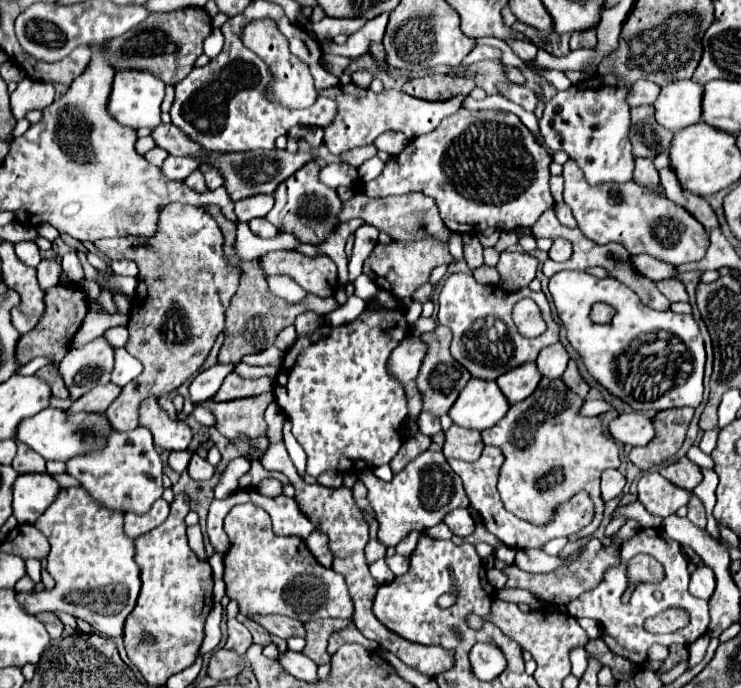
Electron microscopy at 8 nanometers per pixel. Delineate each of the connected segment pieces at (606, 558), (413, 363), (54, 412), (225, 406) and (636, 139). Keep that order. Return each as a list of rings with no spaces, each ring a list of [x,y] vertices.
[[[590,539],[586,545],[584,545],[584,553],[580,559],[572,561],[570,565],[564,565],[556,571],[550,571],[550,573],[526,573],[522,569],[518,569],[516,565],[510,565],[510,567],[504,567],[504,575],[508,577],[506,581],[506,587],[514,587],[514,589],[526,589],[530,591],[534,597],[546,601],[546,603],[552,603],[552,605],[558,605],[558,607],[564,607],[568,605],[572,599],[576,599],[578,595],[582,595],[584,591],[592,589],[600,579],[602,579],[602,573],[616,565],[620,561],[620,555],[618,555],[618,547],[616,545],[610,545],[610,547],[604,547],[598,539]]]
[[[408,335],[390,355],[388,359],[388,373],[402,383],[404,391],[406,391],[406,399],[408,405],[408,416],[417,423],[419,414],[422,411],[422,401],[420,401],[420,393],[414,385],[414,379],[418,375],[418,369],[422,365],[422,357],[426,353],[426,345],[414,337]]]
[[[42,409],[40,413],[20,421],[16,439],[26,443],[30,449],[34,449],[38,455],[44,459],[54,459],[54,461],[68,461],[74,455],[86,453],[90,449],[98,449],[104,445],[104,435],[110,431],[110,423],[104,415],[94,415],[94,413],[76,413],[74,417],[66,415],[60,409]]]
[[[262,393],[260,397],[246,397],[236,401],[204,401],[196,403],[212,411],[216,419],[216,429],[226,435],[228,439],[236,439],[238,433],[248,435],[250,439],[264,437],[266,423],[264,423],[264,411],[274,401],[272,393]]]
[[[634,107],[630,113],[630,143],[634,157],[654,159],[658,153],[666,151],[672,133],[656,123],[652,107]]]

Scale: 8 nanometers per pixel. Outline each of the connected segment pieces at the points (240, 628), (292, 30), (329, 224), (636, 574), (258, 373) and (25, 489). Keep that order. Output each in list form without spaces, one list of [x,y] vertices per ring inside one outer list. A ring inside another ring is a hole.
[[[230,600],[226,610],[228,639],[226,639],[224,649],[232,649],[232,651],[238,651],[240,655],[244,655],[246,649],[252,645],[252,635],[250,635],[250,631],[236,619],[239,614],[239,606],[236,601]]]
[[[252,1],[244,13],[230,17],[222,25],[222,35],[224,35],[222,53],[216,59],[212,59],[206,67],[200,69],[194,67],[188,73],[188,77],[174,87],[176,99],[174,99],[174,107],[170,109],[172,123],[178,129],[182,129],[186,137],[196,141],[204,149],[204,157],[214,153],[246,153],[252,149],[274,149],[276,137],[286,135],[292,125],[326,127],[336,113],[336,103],[322,95],[314,101],[314,105],[296,111],[274,105],[264,99],[264,89],[270,81],[268,67],[260,57],[256,57],[256,53],[252,53],[240,41],[238,35],[238,29],[244,29],[246,23],[252,23],[256,19],[276,21],[282,35],[286,35],[286,39],[290,41],[290,53],[310,67],[316,89],[328,89],[338,83],[338,79],[324,69],[322,49],[314,37],[310,37],[298,25],[290,23],[280,5],[270,1]]]
[[[308,161],[304,169],[298,169],[296,175],[282,181],[274,191],[276,203],[272,211],[266,215],[266,219],[274,223],[278,229],[282,229],[284,233],[294,233],[304,243],[322,241],[334,229],[334,225],[338,225],[338,213],[342,207],[342,201],[336,195],[336,191],[318,181],[318,169],[320,167],[316,161]]]
[[[636,555],[636,557],[630,559],[630,563],[628,563],[628,579],[630,579],[630,585],[628,585],[626,593],[622,595],[623,604],[629,602],[638,583],[662,581],[662,579],[664,579],[664,569],[662,569],[662,565],[660,565],[654,557],[650,557],[650,555]]]
[[[238,363],[234,367],[234,371],[240,377],[262,377],[262,375],[276,377],[278,375],[278,367],[252,367],[252,365],[246,365],[246,363]]]
[[[48,473],[20,475],[12,485],[12,511],[18,523],[34,523],[54,501],[60,485]]]

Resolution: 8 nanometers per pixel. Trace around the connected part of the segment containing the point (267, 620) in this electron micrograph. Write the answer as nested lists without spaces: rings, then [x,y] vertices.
[[[254,615],[254,621],[258,621],[266,631],[270,631],[276,637],[290,639],[290,637],[304,637],[304,623],[298,619],[290,619],[284,615]]]

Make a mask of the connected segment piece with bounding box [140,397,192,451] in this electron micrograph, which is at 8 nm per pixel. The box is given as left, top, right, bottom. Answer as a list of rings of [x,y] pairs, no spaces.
[[[146,397],[144,405],[140,405],[140,427],[146,427],[154,437],[154,445],[166,451],[186,449],[192,441],[190,427],[184,421],[164,417],[156,397]]]

